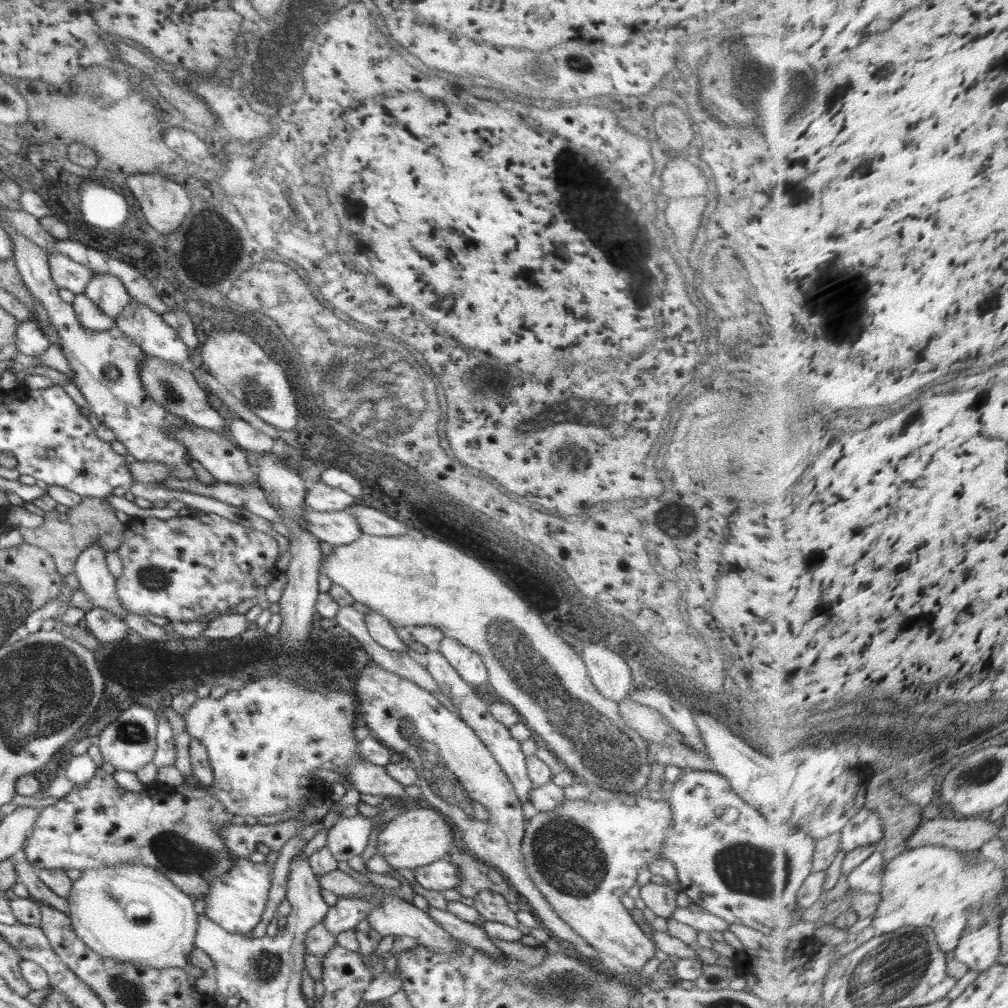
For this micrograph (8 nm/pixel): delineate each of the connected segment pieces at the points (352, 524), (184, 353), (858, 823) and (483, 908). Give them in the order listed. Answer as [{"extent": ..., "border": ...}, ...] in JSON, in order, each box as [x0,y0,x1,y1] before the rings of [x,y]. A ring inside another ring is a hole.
[{"extent":[296,509,363,547],"border":[[[307,509],[302,515],[302,521],[296,524],[314,534],[319,541],[331,544],[333,547],[348,545],[363,534],[356,517],[346,509],[331,512]]]},{"extent":[115,299,194,367],"border":[[[132,299],[129,305],[115,318],[115,326],[118,327],[126,336],[129,336],[142,351],[147,355],[160,360],[190,367],[194,356],[190,353],[186,344],[180,340],[177,332],[163,319],[162,315],[154,312],[149,306],[140,304]]]},{"extent":[841,806,884,853],"border":[[[866,806],[852,818],[841,833],[841,845],[847,853],[861,846],[884,842],[883,818],[878,811]]]},{"extent":[472,890,519,928],"border":[[[483,890],[473,897],[472,906],[485,918],[492,922],[501,922],[508,926],[517,928],[519,920],[516,913],[512,911],[507,900],[493,890]]]}]

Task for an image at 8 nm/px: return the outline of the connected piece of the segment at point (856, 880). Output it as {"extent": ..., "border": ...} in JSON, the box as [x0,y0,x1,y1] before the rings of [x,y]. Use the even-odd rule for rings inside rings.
{"extent":[848,849,885,893],"border":[[[883,849],[876,851],[866,862],[855,868],[848,876],[850,886],[861,893],[880,893],[885,882],[885,854]]]}

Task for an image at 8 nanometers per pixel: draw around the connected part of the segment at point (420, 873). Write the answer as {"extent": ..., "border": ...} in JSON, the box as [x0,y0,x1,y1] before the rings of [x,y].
{"extent":[414,857,461,891],"border":[[[446,857],[431,862],[426,866],[419,866],[415,869],[414,875],[418,884],[428,890],[441,891],[455,888],[461,881],[458,867]]]}

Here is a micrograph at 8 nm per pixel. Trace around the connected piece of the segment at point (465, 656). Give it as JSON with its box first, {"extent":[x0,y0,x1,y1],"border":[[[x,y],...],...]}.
{"extent":[438,637,489,684],"border":[[[442,637],[438,652],[456,672],[469,684],[488,684],[489,674],[480,656],[450,637]]]}

